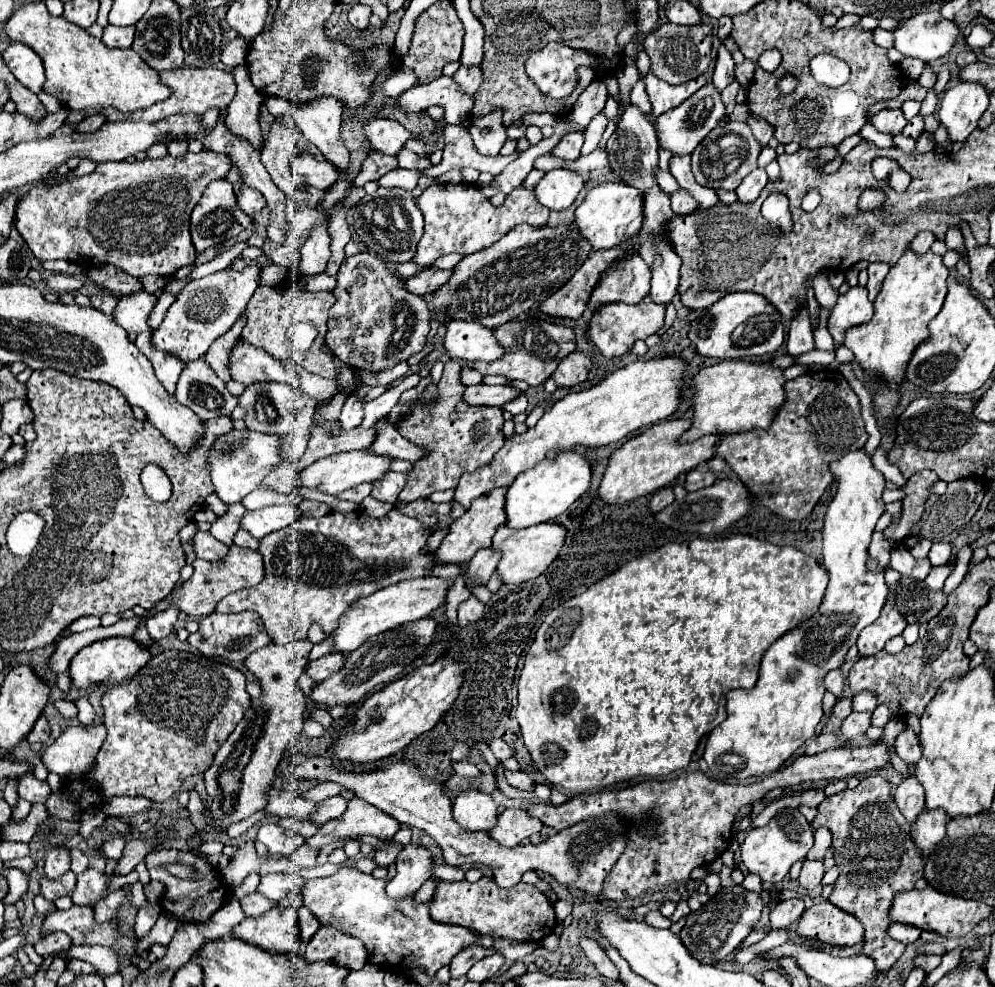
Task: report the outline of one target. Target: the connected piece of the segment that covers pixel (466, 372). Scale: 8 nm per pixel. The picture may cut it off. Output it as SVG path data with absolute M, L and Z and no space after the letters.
M463 368L463 370L461 370L461 384L463 384L463 386L479 384L481 378L483 378L483 376L481 376L477 370L473 370L473 368Z

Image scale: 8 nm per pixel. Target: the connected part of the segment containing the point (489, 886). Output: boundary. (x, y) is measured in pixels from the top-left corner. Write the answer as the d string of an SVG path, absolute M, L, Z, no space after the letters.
M483 876L475 884L467 880L451 884L439 880L435 890L435 902L431 906L431 916L437 922L457 924L479 934L521 940L521 942L539 942L547 938L557 926L551 900L537 886L519 882L513 888L499 888L497 882L489 876Z

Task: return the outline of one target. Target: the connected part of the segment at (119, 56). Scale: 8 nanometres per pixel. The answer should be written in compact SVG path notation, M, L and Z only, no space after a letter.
M45 2L23 4L7 20L5 32L13 42L23 42L41 56L43 66L47 68L43 90L55 96L63 108L93 116L103 108L113 106L131 114L171 96L169 86L159 80L159 72L145 64L131 48L119 50L103 46L99 38L89 36L83 28L67 22L65 18L53 18L47 12Z

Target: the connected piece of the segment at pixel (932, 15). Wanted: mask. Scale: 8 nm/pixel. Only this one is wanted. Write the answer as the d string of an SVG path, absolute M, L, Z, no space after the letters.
M925 12L905 20L893 36L895 48L905 56L933 62L951 52L957 42L959 28L953 20L945 20L939 12Z

